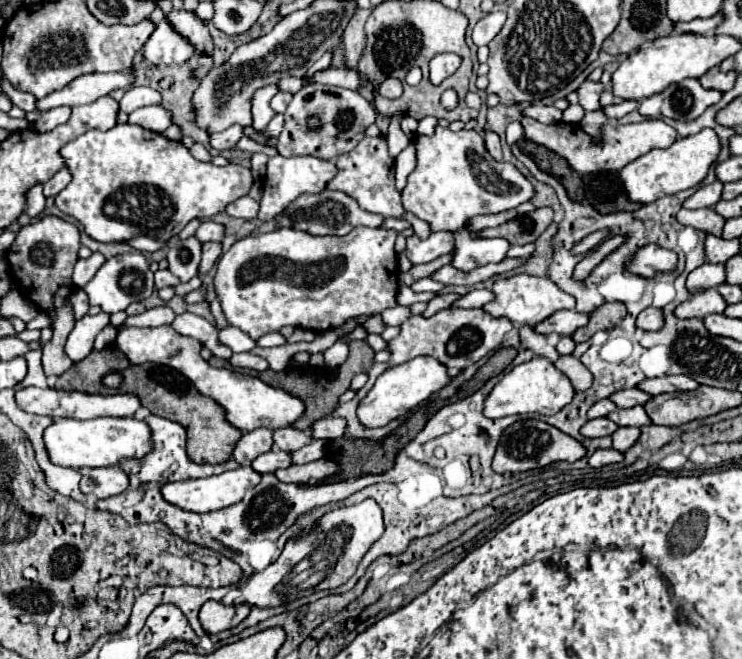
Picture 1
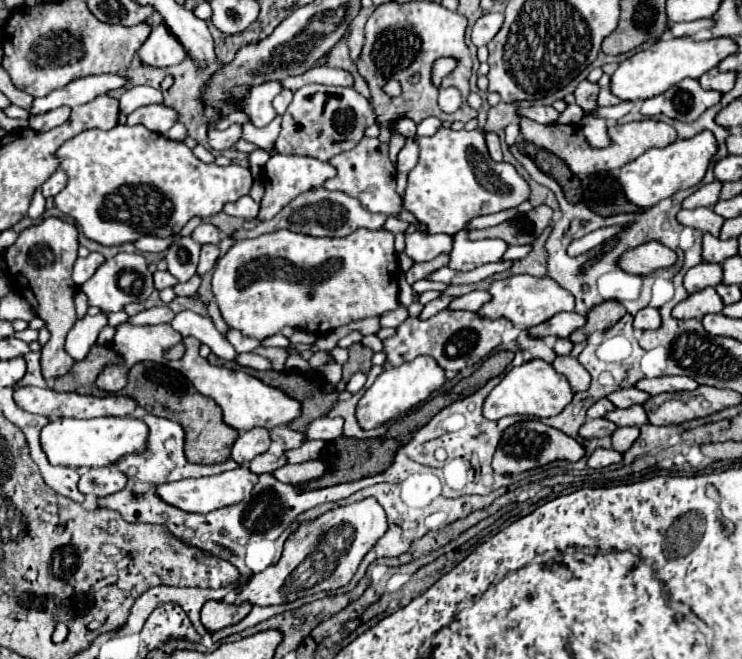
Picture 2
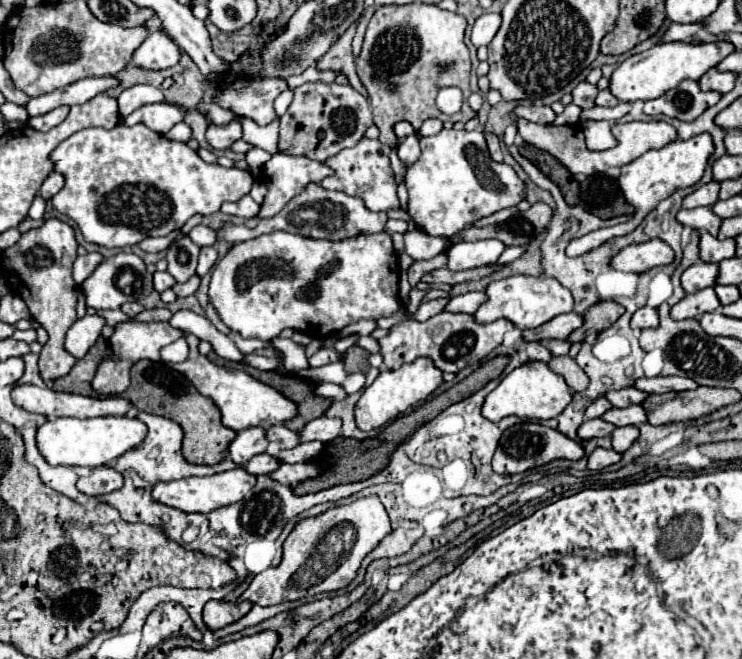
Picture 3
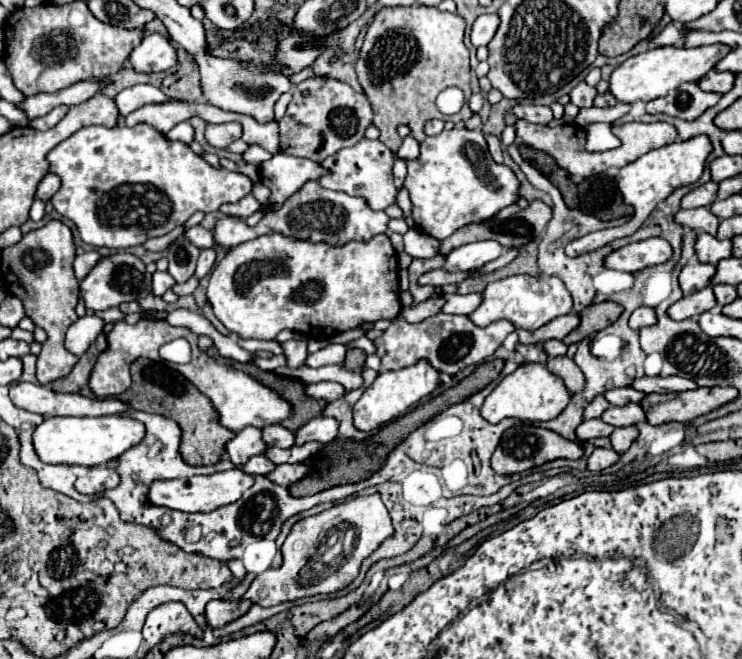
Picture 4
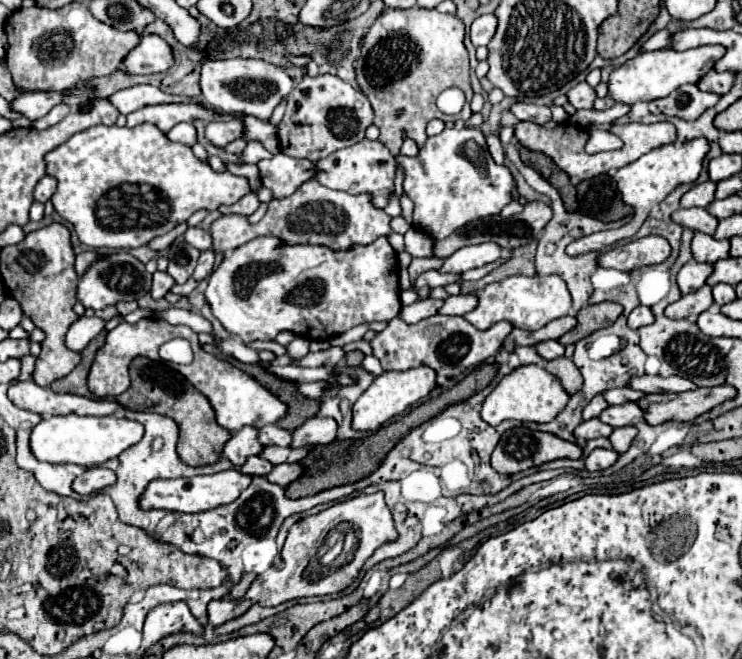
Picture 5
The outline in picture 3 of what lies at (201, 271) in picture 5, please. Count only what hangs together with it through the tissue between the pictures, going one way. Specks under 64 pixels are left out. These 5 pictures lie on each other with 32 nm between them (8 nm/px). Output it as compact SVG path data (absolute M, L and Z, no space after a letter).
M210 246L210 248L202 248L196 274L198 274L198 276L204 276L204 274L216 264L216 258L218 258L218 250L216 250L214 246Z

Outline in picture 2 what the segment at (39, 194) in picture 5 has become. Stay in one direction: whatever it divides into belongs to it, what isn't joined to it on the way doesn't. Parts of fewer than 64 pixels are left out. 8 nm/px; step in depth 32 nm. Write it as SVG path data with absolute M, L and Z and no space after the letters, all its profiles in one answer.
M58 170L58 172L54 172L54 174L42 184L42 194L44 194L44 198L56 196L64 186L66 186L66 172Z

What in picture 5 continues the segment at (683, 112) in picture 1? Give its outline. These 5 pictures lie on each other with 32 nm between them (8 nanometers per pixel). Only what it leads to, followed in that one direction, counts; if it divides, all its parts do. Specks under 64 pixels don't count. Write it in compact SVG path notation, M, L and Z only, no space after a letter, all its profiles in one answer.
M684 84L672 94L648 102L648 108L652 114L666 114L666 116L678 116L682 120L696 120L704 110L712 108L720 100L714 92L702 92L696 84Z

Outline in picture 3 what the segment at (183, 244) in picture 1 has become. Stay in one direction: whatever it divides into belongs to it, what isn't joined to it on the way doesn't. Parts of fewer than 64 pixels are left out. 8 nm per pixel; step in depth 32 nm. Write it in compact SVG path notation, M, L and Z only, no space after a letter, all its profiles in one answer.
M180 236L172 242L170 250L166 250L166 260L170 266L170 274L178 282L186 282L190 276L196 274L200 248L188 236Z

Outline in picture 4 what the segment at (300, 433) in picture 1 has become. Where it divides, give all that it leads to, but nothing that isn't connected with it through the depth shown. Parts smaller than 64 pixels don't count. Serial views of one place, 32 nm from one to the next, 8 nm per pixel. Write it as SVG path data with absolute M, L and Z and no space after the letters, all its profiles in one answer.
M280 424L266 426L262 430L262 438L266 444L276 444L278 448L292 448L294 446L294 432L288 428L282 428Z

